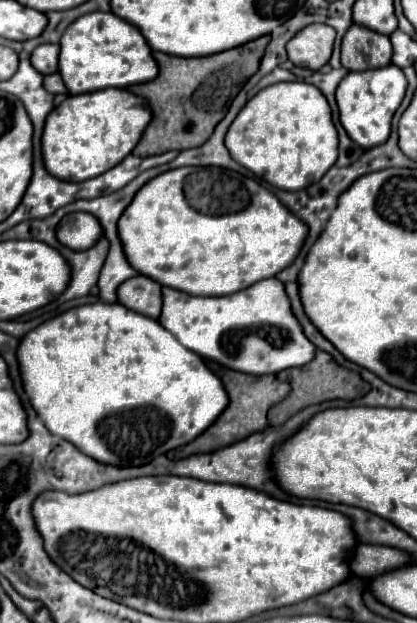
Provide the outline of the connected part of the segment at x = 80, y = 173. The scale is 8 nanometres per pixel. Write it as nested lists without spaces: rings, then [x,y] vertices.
[[[102,89],[68,95],[46,119],[42,155],[46,169],[62,181],[86,181],[118,165],[140,141],[152,111],[146,101],[128,89]]]

